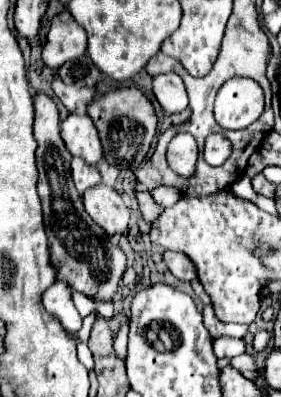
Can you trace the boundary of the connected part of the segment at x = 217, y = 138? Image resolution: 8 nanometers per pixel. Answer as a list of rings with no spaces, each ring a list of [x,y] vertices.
[[[214,133],[214,135],[208,135],[206,139],[206,147],[204,147],[204,161],[212,167],[218,167],[222,165],[232,153],[232,143],[220,135],[220,133]]]

